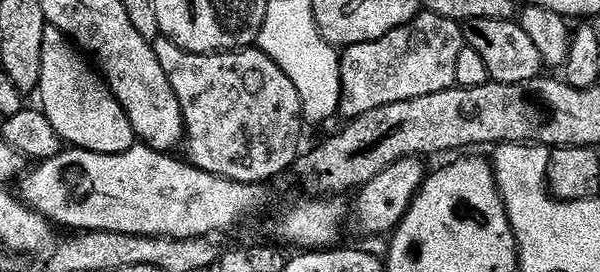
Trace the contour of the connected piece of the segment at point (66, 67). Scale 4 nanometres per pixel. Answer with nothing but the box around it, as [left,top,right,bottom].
[37,26,136,154]

